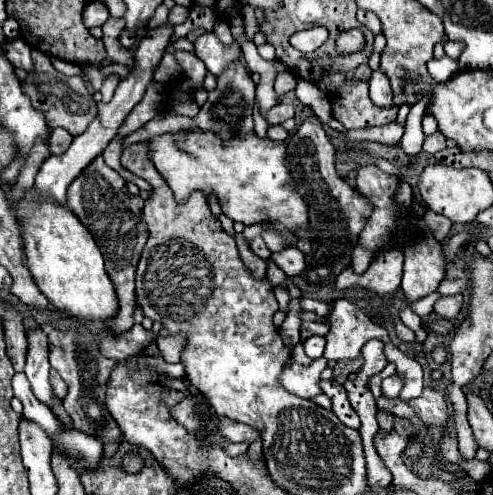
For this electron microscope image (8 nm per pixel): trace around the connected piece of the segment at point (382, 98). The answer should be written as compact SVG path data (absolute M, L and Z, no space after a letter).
M381 69L375 71L371 81L369 81L369 97L377 107L383 107L383 109L393 109L395 107L389 79Z

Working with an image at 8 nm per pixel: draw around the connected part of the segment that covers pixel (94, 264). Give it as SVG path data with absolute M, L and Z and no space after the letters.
M31 191L17 205L17 217L23 227L27 267L53 309L81 317L83 321L109 321L119 311L115 287L105 271L103 255L91 233L67 207L51 201L37 203Z

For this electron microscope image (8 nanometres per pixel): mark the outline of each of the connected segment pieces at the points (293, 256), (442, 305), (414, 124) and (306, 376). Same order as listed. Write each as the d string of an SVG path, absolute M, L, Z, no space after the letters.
M285 249L285 251L273 253L271 259L273 259L289 277L295 277L295 275L299 275L299 271L303 271L303 267L299 267L299 265L303 265L305 257L303 257L303 253L301 253L299 249Z
M455 295L455 297L441 297L433 311L439 315L439 317L445 317L445 319L453 319L459 311L461 311L461 305L463 305L463 297L461 295Z
M427 93L425 97L421 97L409 111L407 115L407 123L405 123L405 133L403 133L403 139L401 139L401 147L407 155L417 155L421 151L421 145L423 145L423 131L421 131L421 117L423 113L427 111L427 105L429 105L429 99L431 99L431 93Z
M315 359L309 367L301 367L295 361L289 361L281 373L281 385L299 397L311 399L315 395L321 395L321 371L327 367L327 359Z

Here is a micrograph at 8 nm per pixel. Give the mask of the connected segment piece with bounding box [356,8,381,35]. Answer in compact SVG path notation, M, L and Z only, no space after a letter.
M358 8L356 12L356 18L362 25L367 27L374 35L377 35L381 32L381 23L380 21L377 21L377 19L379 18L373 12Z

